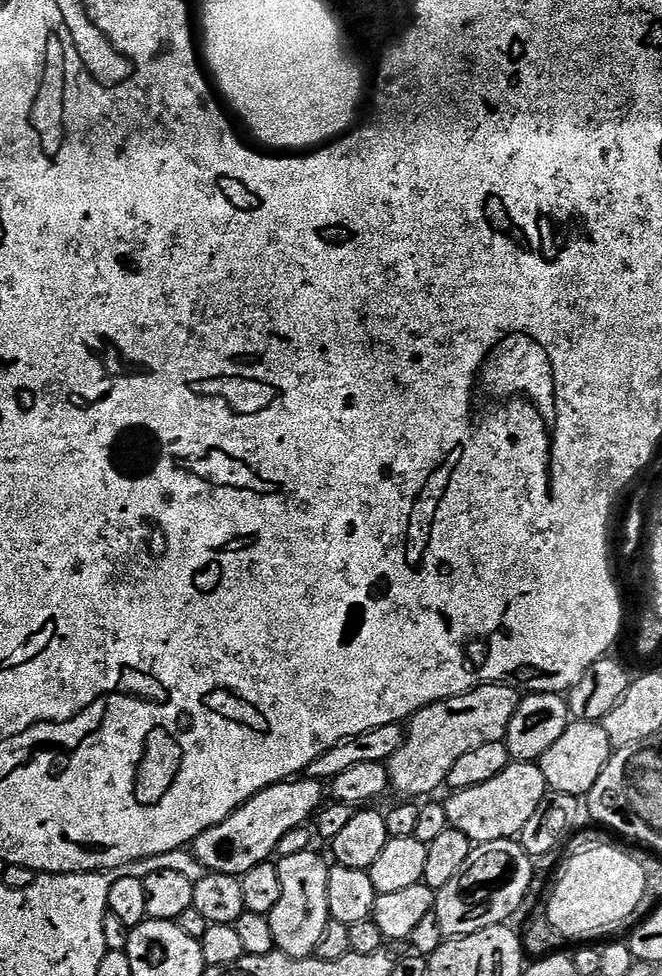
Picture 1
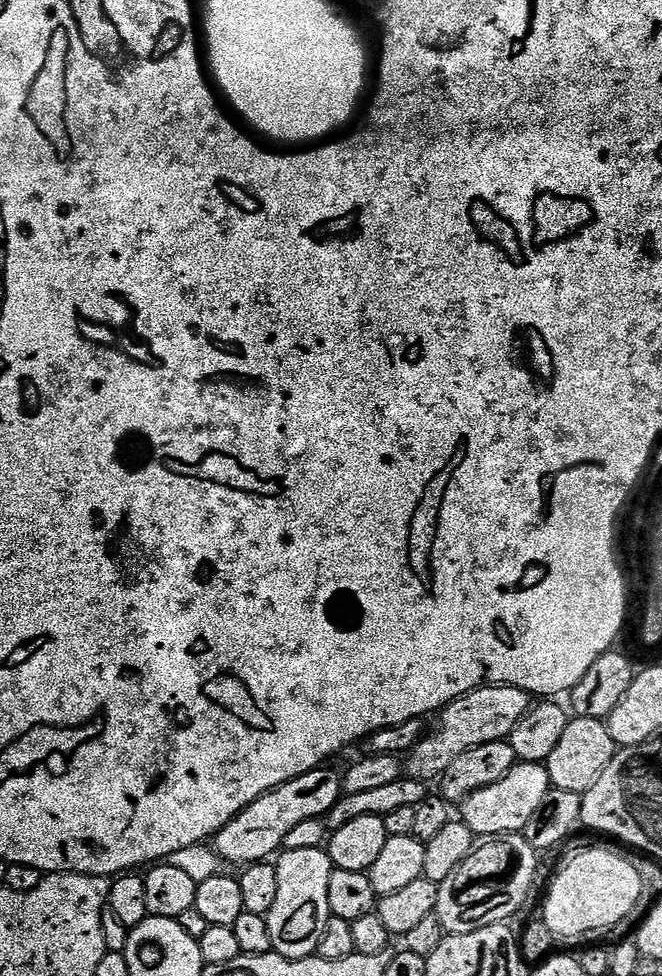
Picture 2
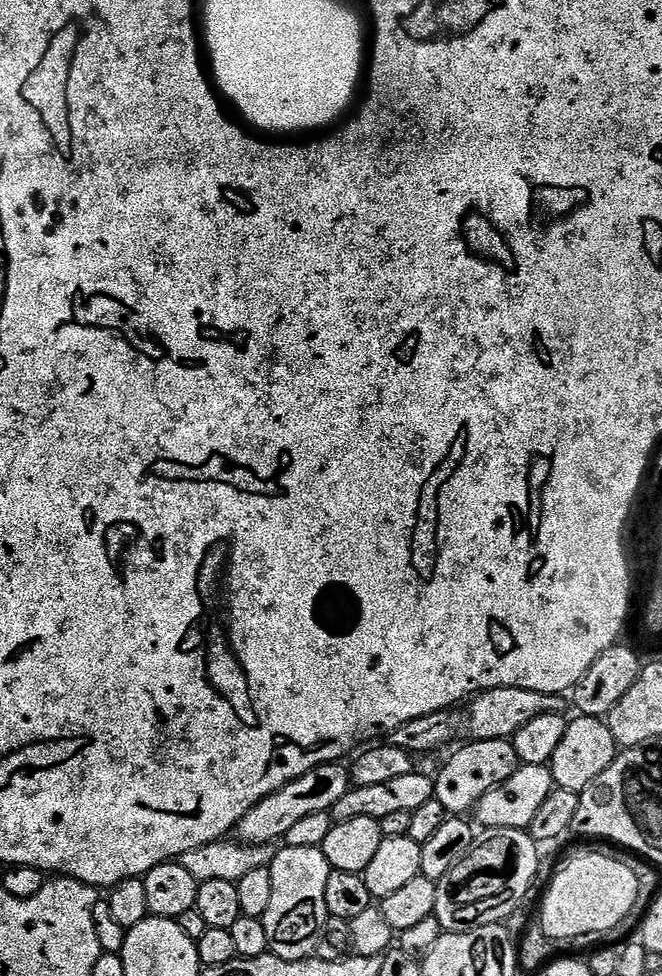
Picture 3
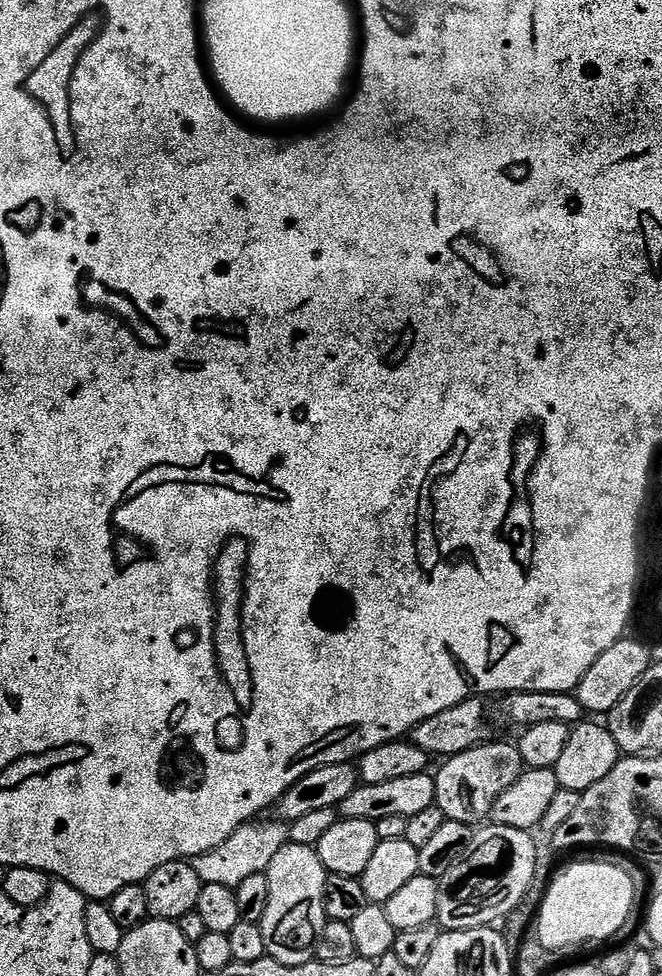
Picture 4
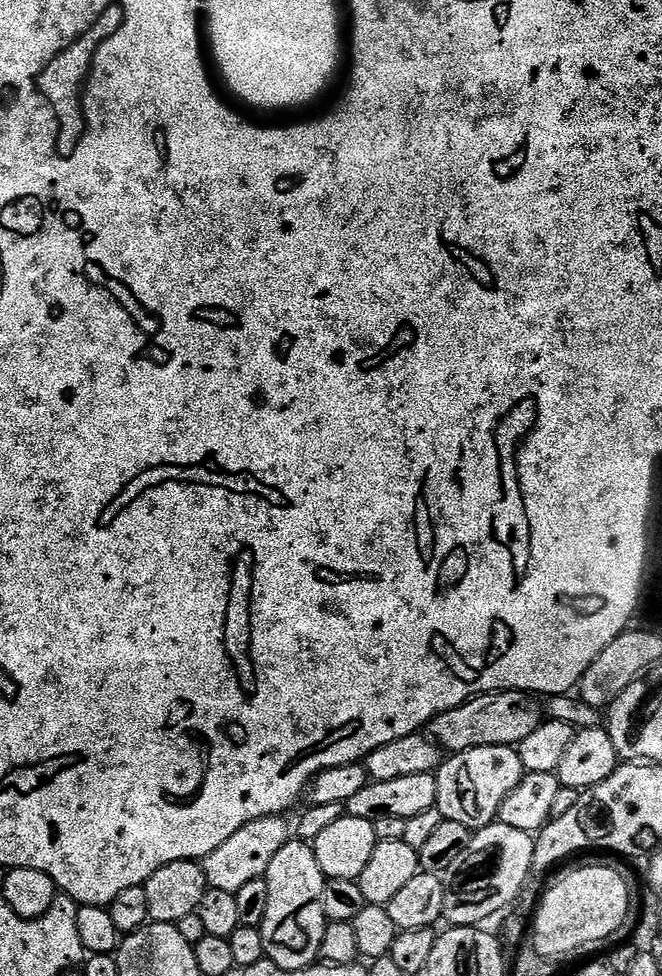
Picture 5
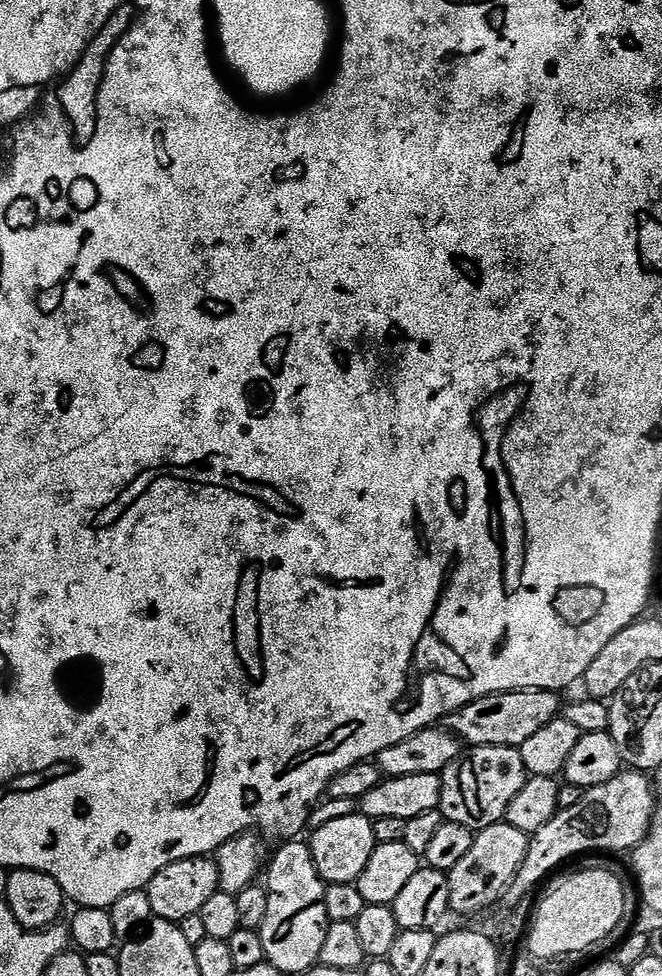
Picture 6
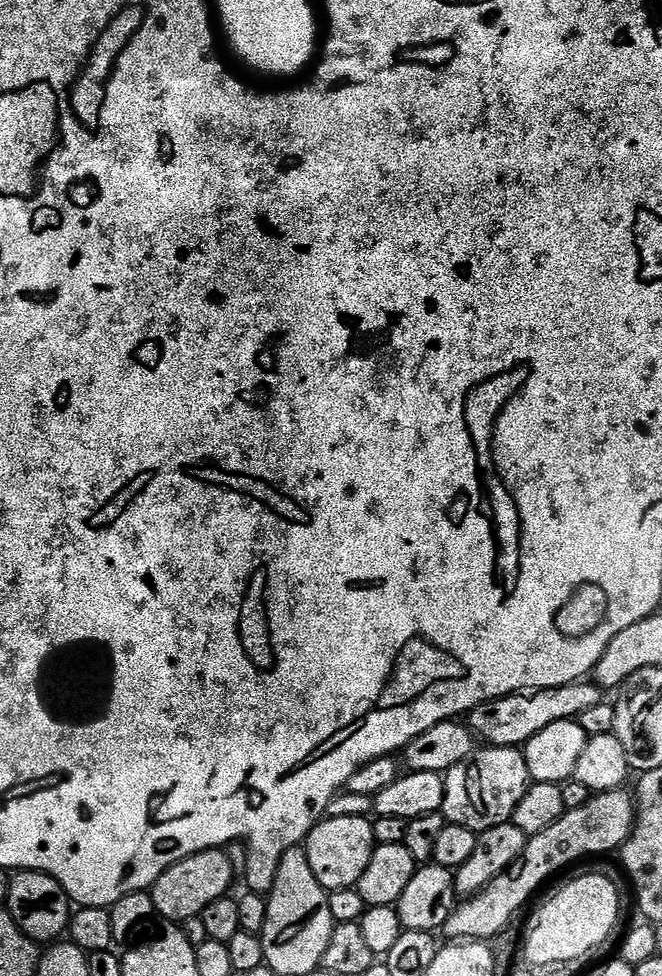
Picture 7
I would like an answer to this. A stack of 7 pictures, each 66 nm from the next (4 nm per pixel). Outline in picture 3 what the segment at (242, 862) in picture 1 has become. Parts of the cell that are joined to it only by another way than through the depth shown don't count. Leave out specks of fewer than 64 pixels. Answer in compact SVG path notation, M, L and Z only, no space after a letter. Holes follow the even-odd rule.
M343 763L323 764L282 786L274 794L270 794L258 806L254 806L240 819L238 825L239 839L250 845L275 845L291 830L293 826L306 814L318 814L319 812L331 812L334 802L342 799L350 787L350 772Z

